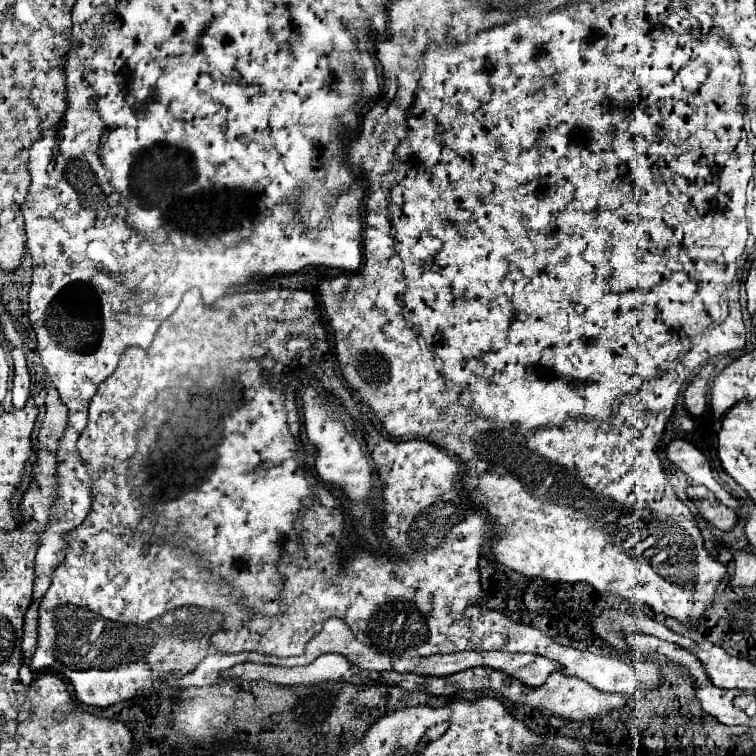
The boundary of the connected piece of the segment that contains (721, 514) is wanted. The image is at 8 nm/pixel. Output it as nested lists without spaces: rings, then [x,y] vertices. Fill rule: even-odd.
[[[697,500],[695,506],[697,506],[699,514],[701,514],[709,524],[713,524],[715,528],[719,528],[719,530],[731,530],[731,528],[735,526],[735,520],[737,520],[735,512],[733,512],[731,508],[727,508],[727,506],[723,506],[721,502],[717,502],[717,500],[713,500],[713,502],[703,500],[703,502],[699,502],[699,500]]]

